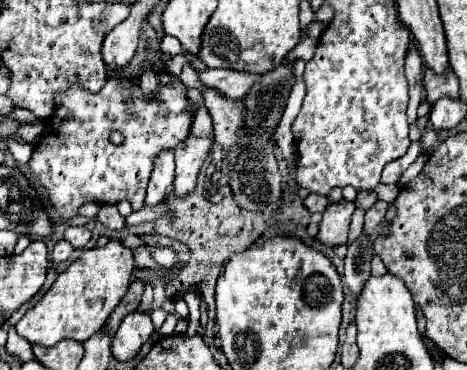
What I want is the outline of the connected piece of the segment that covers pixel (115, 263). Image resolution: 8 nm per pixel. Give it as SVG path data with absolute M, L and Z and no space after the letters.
M110 240L102 248L84 250L78 260L74 260L64 272L58 274L52 288L40 298L40 302L22 316L16 324L16 332L30 344L54 346L64 338L84 342L90 338L112 314L116 304L122 300L130 286L130 272L134 268L132 250Z

